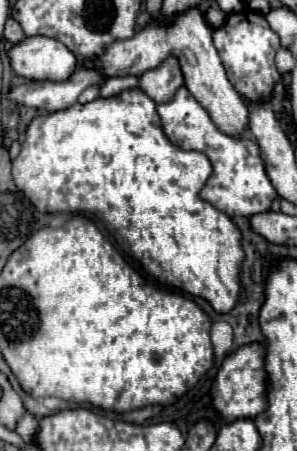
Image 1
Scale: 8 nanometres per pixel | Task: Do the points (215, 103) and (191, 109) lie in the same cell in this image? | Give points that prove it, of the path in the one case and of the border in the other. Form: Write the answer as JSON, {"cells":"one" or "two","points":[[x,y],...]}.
{"cells":"two","points":[[184,86],[192,94],[192,97],[195,97],[196,101],[206,108],[206,111],[209,111],[214,123],[222,130]]}

